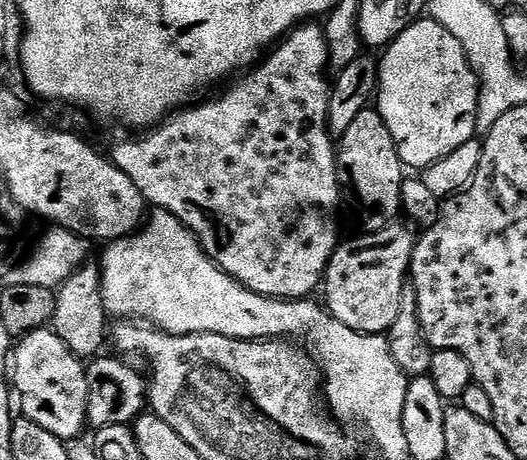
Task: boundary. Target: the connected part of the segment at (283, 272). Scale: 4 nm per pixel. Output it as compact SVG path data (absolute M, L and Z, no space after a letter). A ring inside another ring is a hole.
M302 22L292 29L260 63L250 67L244 74L238 75L228 85L230 88L226 92L219 93L214 100L205 100L202 104L194 103L192 106L186 106L166 116L160 124L148 129L144 134L134 135L137 136L134 140L119 141L114 146L113 152L111 151L113 163L119 170L123 170L123 174L127 174L127 178L131 178L131 182L135 182L135 186L139 186L139 194L143 194L146 205L162 208L175 218L179 218L179 222L183 222L183 226L189 229L194 238L201 243L201 249L228 276L235 278L244 288L249 288L264 296L276 296L286 300L312 297L316 288L318 291L325 274L325 268L339 243L337 207L342 207L343 197L341 188L337 184L335 140L329 135L329 90L331 84L328 79L325 81L327 67L328 56L324 27L317 22Z

